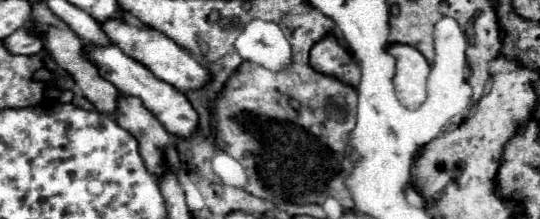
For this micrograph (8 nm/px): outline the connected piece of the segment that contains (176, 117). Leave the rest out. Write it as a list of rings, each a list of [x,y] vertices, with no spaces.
[[[86,45],[86,55],[98,65],[100,75],[104,79],[108,79],[112,85],[116,85],[120,89],[120,93],[142,99],[142,103],[158,117],[158,121],[162,121],[162,125],[166,127],[168,133],[182,137],[182,139],[190,139],[194,133],[198,133],[198,113],[192,107],[190,99],[182,91],[178,91],[172,85],[154,77],[154,73],[148,67],[144,67],[142,63],[138,63],[130,55],[122,53],[116,45],[98,47],[98,49]]]

